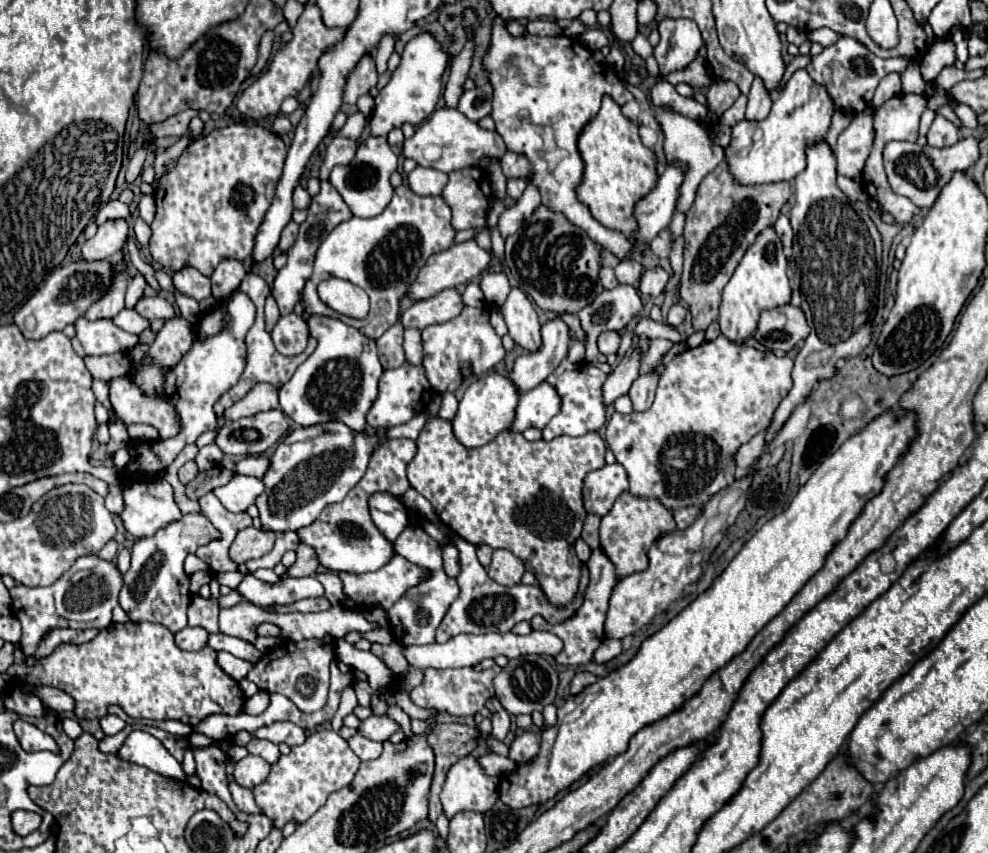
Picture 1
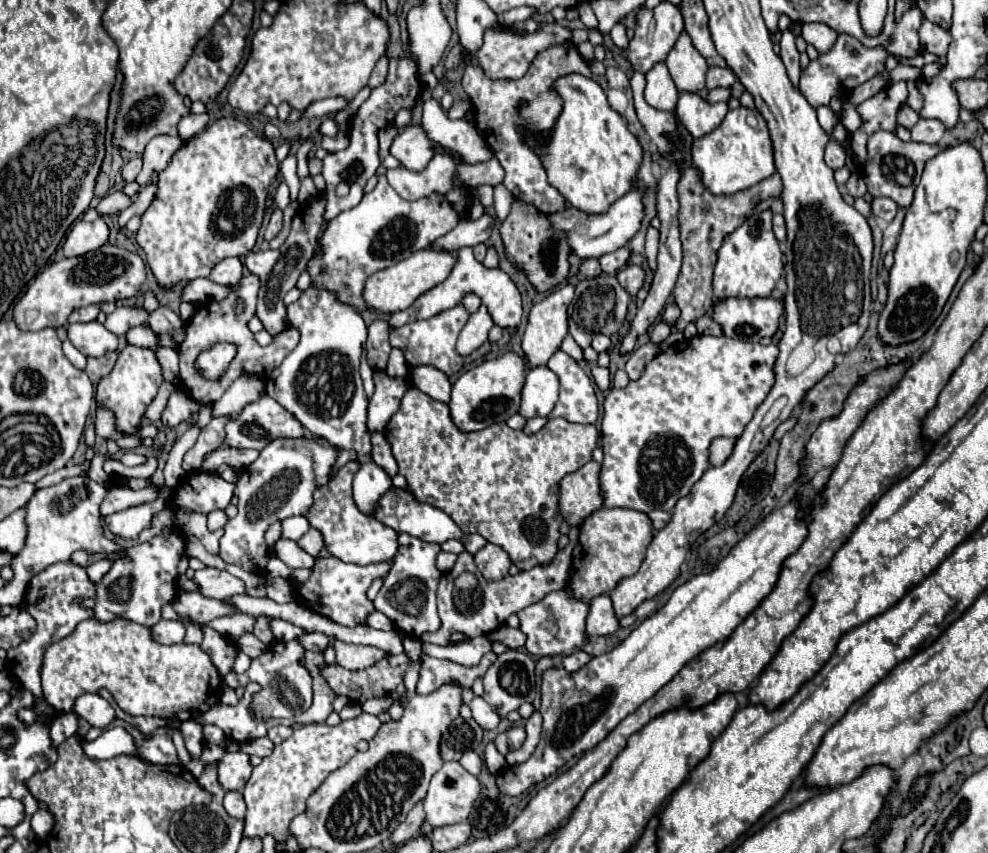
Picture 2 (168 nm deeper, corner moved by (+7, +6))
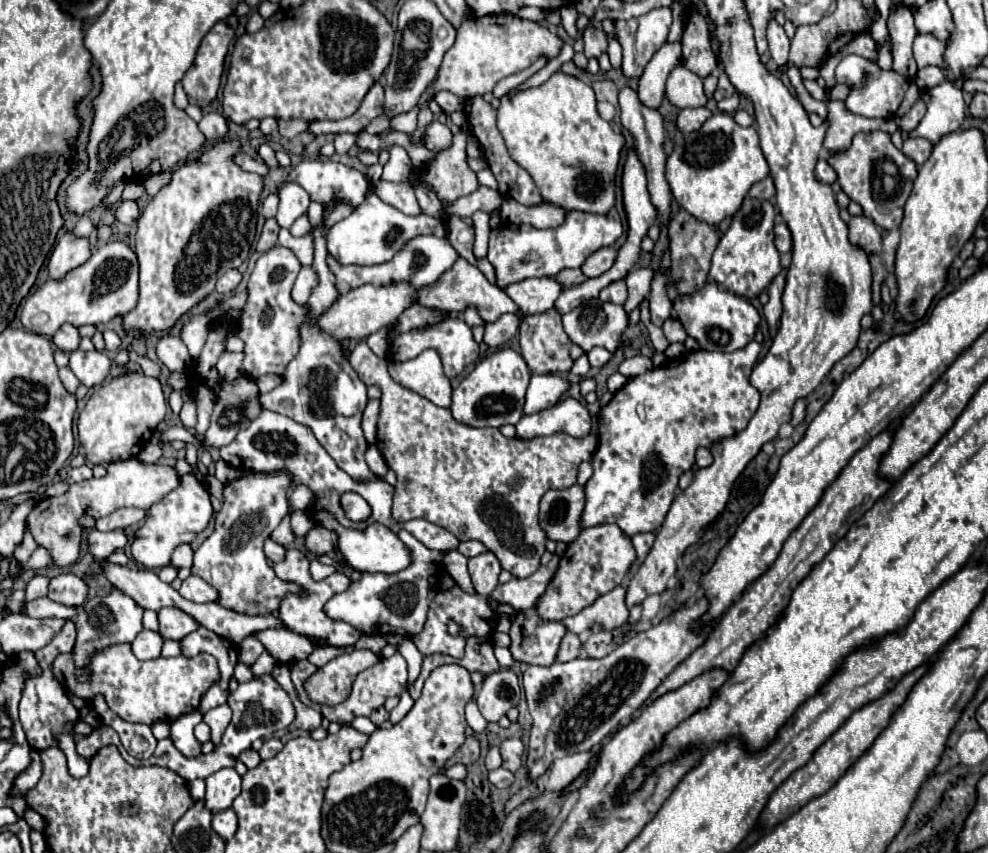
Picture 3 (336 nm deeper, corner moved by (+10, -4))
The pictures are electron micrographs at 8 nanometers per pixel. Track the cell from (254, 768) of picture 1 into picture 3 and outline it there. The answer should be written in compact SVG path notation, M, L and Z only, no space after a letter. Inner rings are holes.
M222 768L206 778L206 806L212 812L220 812L232 806L234 798L240 794L242 778L234 768Z

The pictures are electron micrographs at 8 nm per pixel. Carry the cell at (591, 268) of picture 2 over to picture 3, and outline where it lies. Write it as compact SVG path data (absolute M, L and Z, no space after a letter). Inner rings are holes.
M578 268L578 270L562 270L556 280L564 286L564 288L570 288L570 286L578 286L582 282L588 280L588 276L584 276L584 272Z

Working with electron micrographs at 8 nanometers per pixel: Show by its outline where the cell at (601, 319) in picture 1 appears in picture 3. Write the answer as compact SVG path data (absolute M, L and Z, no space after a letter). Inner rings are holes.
M594 298L562 316L562 324L568 338L584 352L594 346L604 346L614 352L620 344L622 332L628 326L628 314L620 304Z

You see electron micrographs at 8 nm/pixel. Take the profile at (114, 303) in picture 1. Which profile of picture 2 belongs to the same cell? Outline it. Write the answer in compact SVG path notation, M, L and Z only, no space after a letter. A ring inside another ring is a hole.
M85 306L85 308L79 308L79 310L75 310L71 316L69 316L69 324L73 324L73 322L93 322L95 318L97 318L97 314L99 314L99 306Z

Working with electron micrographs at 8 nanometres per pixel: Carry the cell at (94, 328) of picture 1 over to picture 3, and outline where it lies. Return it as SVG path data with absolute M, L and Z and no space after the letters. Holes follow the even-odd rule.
M74 350L74 352L70 352L70 368L78 376L78 380L88 388L104 382L104 378L110 372L110 364L112 362L110 362L108 354L104 354L100 350L90 350L90 352Z

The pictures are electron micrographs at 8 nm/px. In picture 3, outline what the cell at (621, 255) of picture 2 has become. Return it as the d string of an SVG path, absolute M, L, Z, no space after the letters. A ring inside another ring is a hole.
M608 248L608 250L598 250L596 254L592 254L592 258L588 258L588 262L584 262L582 272L588 278L596 278L602 276L604 272L608 272L616 262L616 248Z

